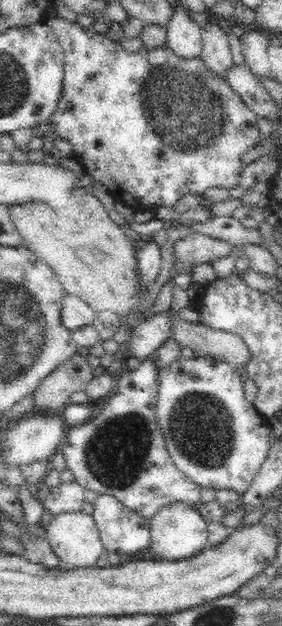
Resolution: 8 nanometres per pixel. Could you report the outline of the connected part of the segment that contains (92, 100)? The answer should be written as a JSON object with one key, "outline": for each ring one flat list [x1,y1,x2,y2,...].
{"outline":[[61,17,46,19,46,22,51,25,62,54,62,87,53,112,30,129,34,138,54,141,57,138,68,139,73,145,72,156,87,171,87,174,91,175,95,181,99,181,99,184,106,186,115,202,130,207,137,214,146,211,152,214,159,206,172,207,183,196,204,196,208,188,230,189,239,184,239,176,244,169,240,159,257,138,257,131,255,131,257,118,248,110,240,96,228,85,227,81,219,80,205,68,202,59,181,60,168,48,155,50,155,52,148,52,142,48,131,53,125,51,120,42,107,37,106,33,95,32,95,28,81,27,77,23,69,23,67,19]]}

